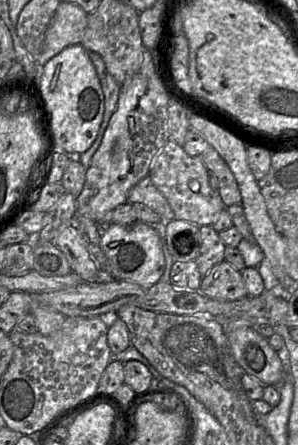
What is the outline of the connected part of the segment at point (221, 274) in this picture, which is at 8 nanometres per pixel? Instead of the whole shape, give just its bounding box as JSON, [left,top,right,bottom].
[200,261,248,301]

